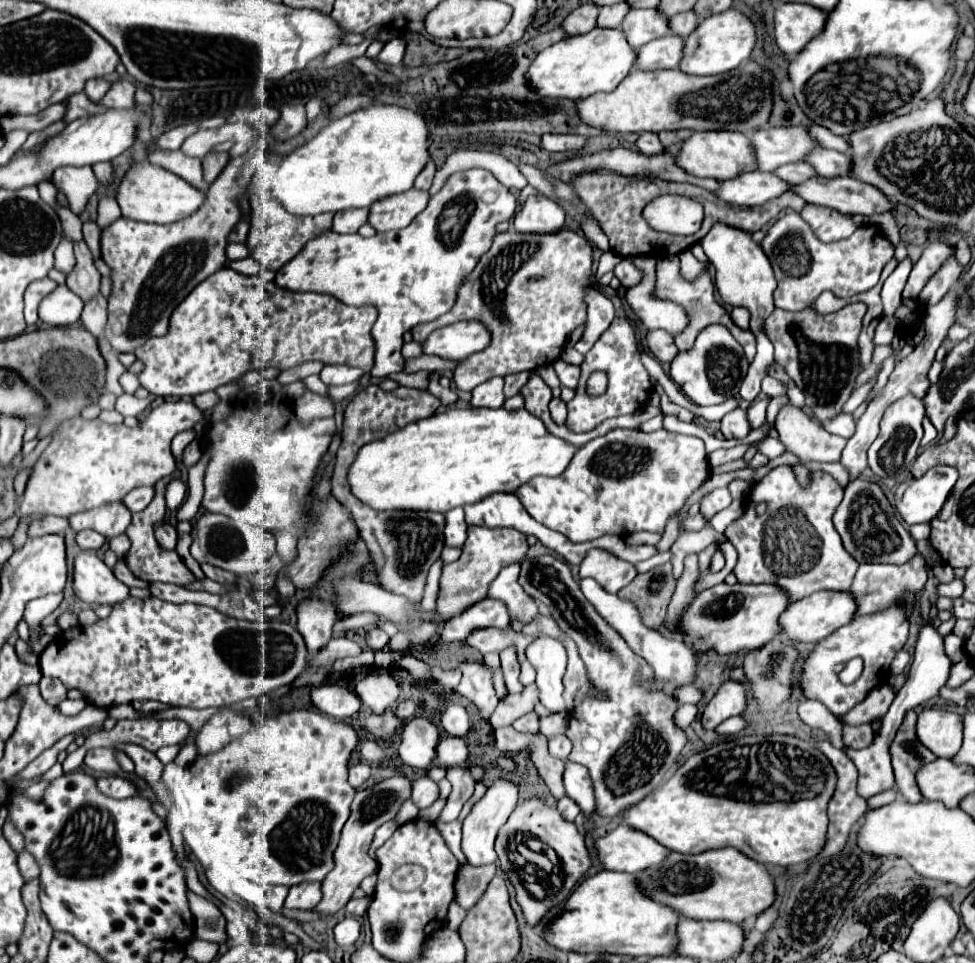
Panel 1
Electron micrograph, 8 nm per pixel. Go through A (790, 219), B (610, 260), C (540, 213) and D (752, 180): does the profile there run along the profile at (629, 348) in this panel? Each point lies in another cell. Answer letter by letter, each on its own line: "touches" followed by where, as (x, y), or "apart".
A: apart
B: apart
C: apart
D: apart

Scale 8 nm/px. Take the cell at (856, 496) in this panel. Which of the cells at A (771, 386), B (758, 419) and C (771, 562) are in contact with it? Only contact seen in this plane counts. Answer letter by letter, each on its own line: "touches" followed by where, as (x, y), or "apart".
A: apart
B: apart
C: touches (839, 534)

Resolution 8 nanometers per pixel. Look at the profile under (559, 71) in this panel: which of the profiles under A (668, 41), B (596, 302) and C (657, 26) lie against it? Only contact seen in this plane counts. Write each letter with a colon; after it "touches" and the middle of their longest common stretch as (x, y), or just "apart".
A: touches (634, 59)
B: apart
C: touches (626, 39)

